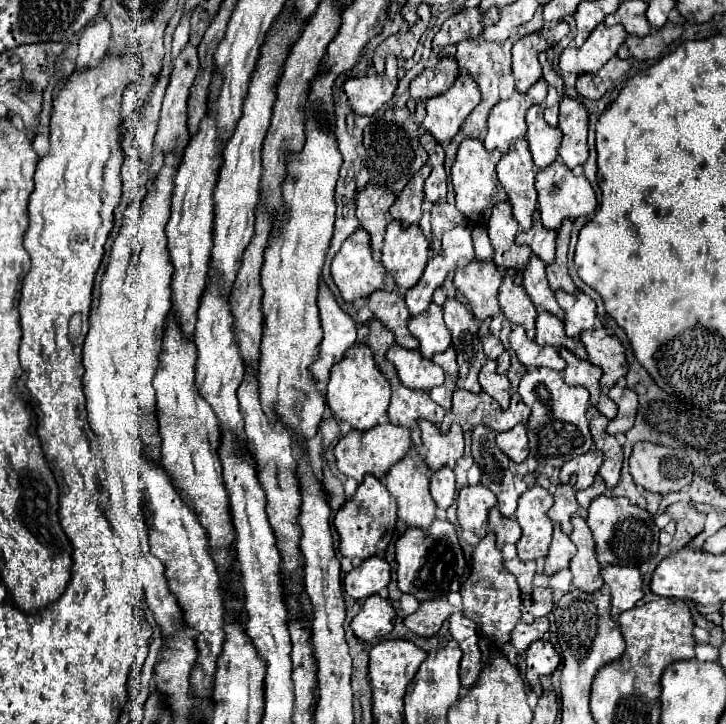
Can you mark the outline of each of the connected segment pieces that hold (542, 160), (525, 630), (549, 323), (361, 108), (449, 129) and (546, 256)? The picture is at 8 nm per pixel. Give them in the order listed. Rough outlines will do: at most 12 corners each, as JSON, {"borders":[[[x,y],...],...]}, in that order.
{"borders":[[[544,107],[526,113],[534,165],[544,169],[558,159],[562,133],[548,127]],[[548,617],[518,623],[510,643],[524,655],[530,643],[548,631]],[[548,311],[538,313],[536,343],[566,347],[586,357],[580,337],[568,337],[564,323]],[[396,57],[384,75],[344,83],[358,115],[374,115],[398,87]],[[470,75],[428,99],[422,127],[446,147],[478,103]],[[534,213],[532,229],[516,235],[518,245],[528,245],[544,263],[554,261],[556,233],[540,225]]]}

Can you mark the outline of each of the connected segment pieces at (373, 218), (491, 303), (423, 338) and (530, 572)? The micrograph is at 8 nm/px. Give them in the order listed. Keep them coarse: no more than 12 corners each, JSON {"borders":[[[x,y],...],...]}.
{"borders":[[[368,183],[356,191],[356,217],[380,259],[388,209],[396,195]],[[492,261],[456,269],[454,287],[480,319],[500,313]],[[440,305],[412,315],[408,329],[420,353],[432,357],[450,347]],[[506,561],[504,567],[516,577],[522,603],[532,603],[534,561]]]}

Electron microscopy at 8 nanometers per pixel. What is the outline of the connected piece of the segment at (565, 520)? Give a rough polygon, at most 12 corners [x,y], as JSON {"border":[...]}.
{"border":[[558,485],[548,517],[572,533],[570,517],[578,511],[572,485]]}

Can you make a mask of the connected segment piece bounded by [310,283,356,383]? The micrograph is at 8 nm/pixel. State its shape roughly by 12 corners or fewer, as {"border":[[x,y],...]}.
{"border":[[320,283],[324,339],[310,365],[316,383],[330,377],[356,341],[354,319]]}

